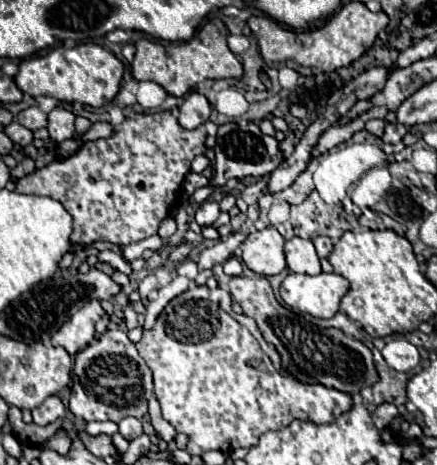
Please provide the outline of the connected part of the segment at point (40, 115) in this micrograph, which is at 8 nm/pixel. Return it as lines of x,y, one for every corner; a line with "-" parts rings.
31,106
31,108
17,114
17,122
29,130
37,130
37,128
43,128
47,124
47,114
41,108

